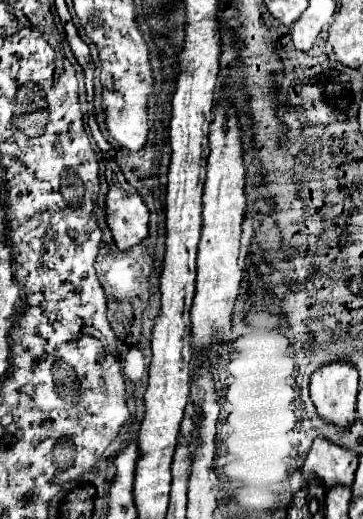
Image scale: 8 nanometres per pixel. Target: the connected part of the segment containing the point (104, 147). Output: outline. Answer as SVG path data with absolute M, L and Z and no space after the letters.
M90 114L90 116L88 116L88 126L90 126L90 132L92 132L92 136L94 136L94 140L96 140L98 148L100 148L106 158L110 158L110 156L112 156L112 152L114 152L114 148L112 148L112 146L106 142L106 138L102 136L102 132L100 132L100 128L98 128L98 122L96 122L94 114Z

